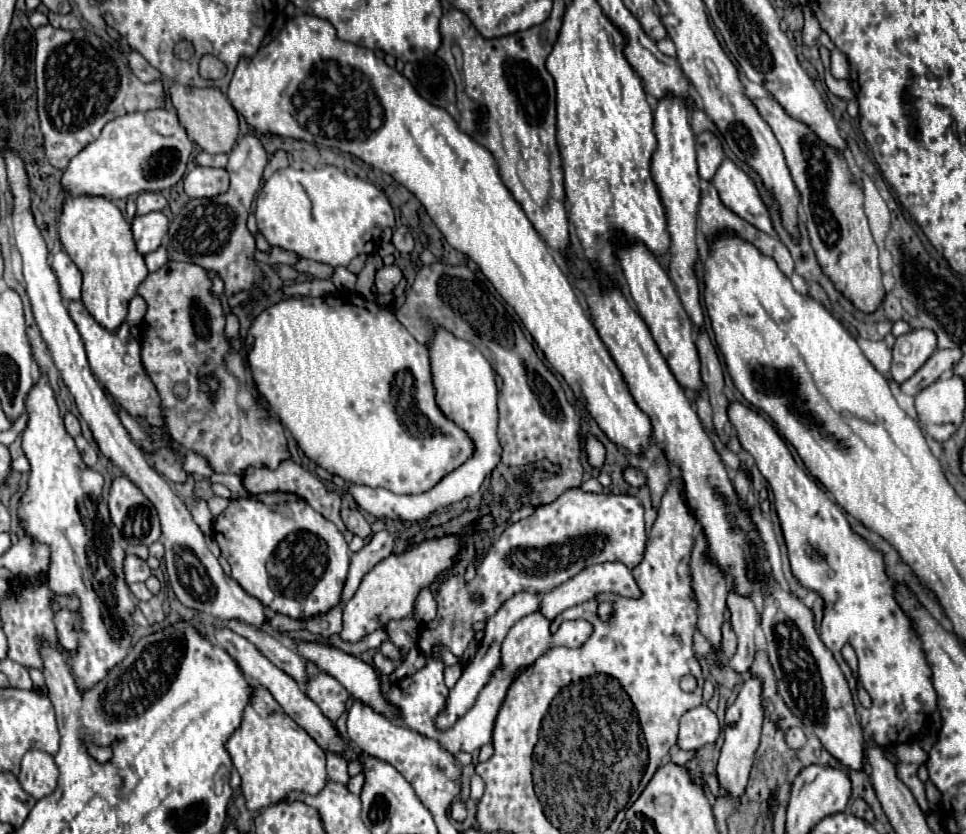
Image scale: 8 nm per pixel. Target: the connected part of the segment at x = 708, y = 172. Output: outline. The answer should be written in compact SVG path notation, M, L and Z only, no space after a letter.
M703 131L697 135L697 163L699 163L699 175L705 181L711 181L717 167L721 165L725 153L721 147L721 141L715 133Z

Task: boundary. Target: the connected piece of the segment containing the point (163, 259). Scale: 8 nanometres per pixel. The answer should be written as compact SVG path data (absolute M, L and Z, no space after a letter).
M159 247L157 251L145 255L145 263L147 263L147 269L149 269L149 271L157 271L157 269L161 269L167 261L169 261L169 253L167 253L165 247Z

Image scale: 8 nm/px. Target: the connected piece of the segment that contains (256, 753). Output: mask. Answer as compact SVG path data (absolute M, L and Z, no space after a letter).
M255 687L243 711L243 721L227 739L225 749L233 767L241 775L241 791L249 811L279 803L289 791L305 791L317 795L327 783L325 753L273 699L265 687Z

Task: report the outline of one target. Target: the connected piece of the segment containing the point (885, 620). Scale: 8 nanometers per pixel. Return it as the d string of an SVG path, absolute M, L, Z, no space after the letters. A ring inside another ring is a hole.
M739 401L729 403L727 415L741 447L753 455L755 465L773 489L793 575L803 587L817 591L825 599L825 617L819 633L845 673L865 737L875 739L881 747L915 739L917 731L921 731L927 717L937 707L937 693L931 683L931 669L921 651L919 635L893 597L893 581L885 573L883 553L851 531L839 505L796 463L771 423ZM845 643L857 653L859 681L873 701L869 709L857 701L857 681L841 657Z

